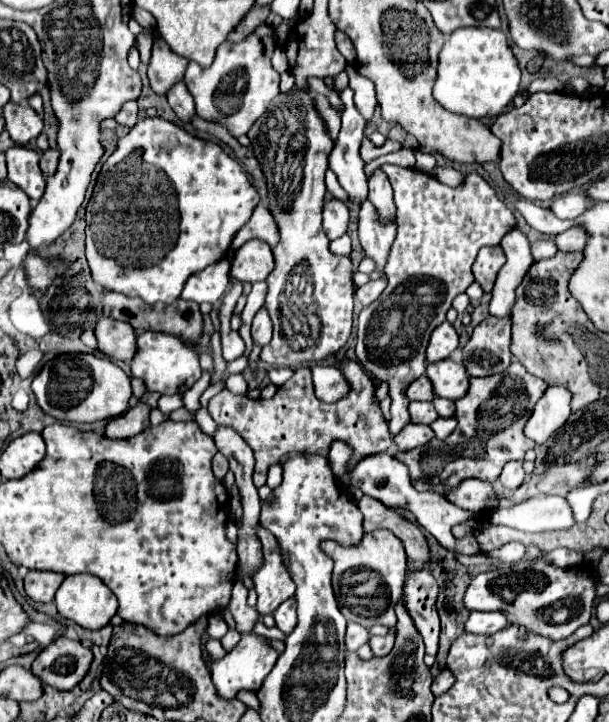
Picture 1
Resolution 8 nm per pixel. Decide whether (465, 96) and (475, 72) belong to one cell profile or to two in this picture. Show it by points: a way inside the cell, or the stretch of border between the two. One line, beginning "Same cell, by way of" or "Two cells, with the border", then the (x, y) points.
Same cell, by way of (468, 84)

